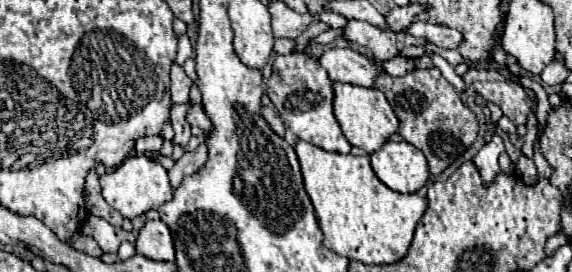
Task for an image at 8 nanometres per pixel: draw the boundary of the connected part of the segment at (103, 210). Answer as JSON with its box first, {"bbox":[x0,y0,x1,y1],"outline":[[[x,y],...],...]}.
{"bbox":[85,168,123,226],"outline":[[[91,168],[85,176],[85,204],[87,204],[89,214],[99,216],[113,226],[121,226],[123,216],[117,210],[111,210],[111,206],[107,206],[107,202],[101,196],[101,186],[95,178],[97,178],[97,172],[95,172],[95,168]]]}

